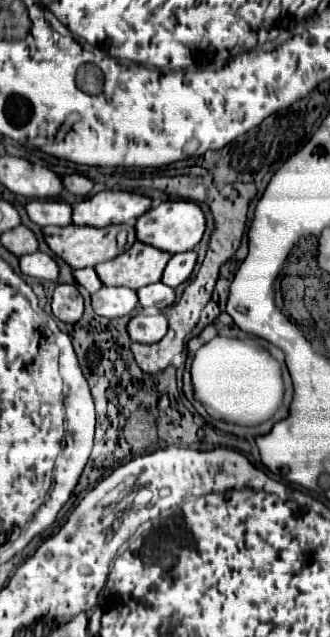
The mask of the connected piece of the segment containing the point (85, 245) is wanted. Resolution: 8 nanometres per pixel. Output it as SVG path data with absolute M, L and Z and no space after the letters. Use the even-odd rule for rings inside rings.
M68 224L68 226L46 226L44 228L44 240L46 240L46 244L50 246L50 250L54 254L58 254L60 258L64 258L74 270L78 270L78 268L96 266L100 262L112 260L118 254L122 254L124 250L128 250L136 242L136 228L132 224L116 224L116 226L104 226L104 228L76 226L76 224ZM122 230L126 230L126 234L128 234L128 244L124 248L118 248L116 236Z

